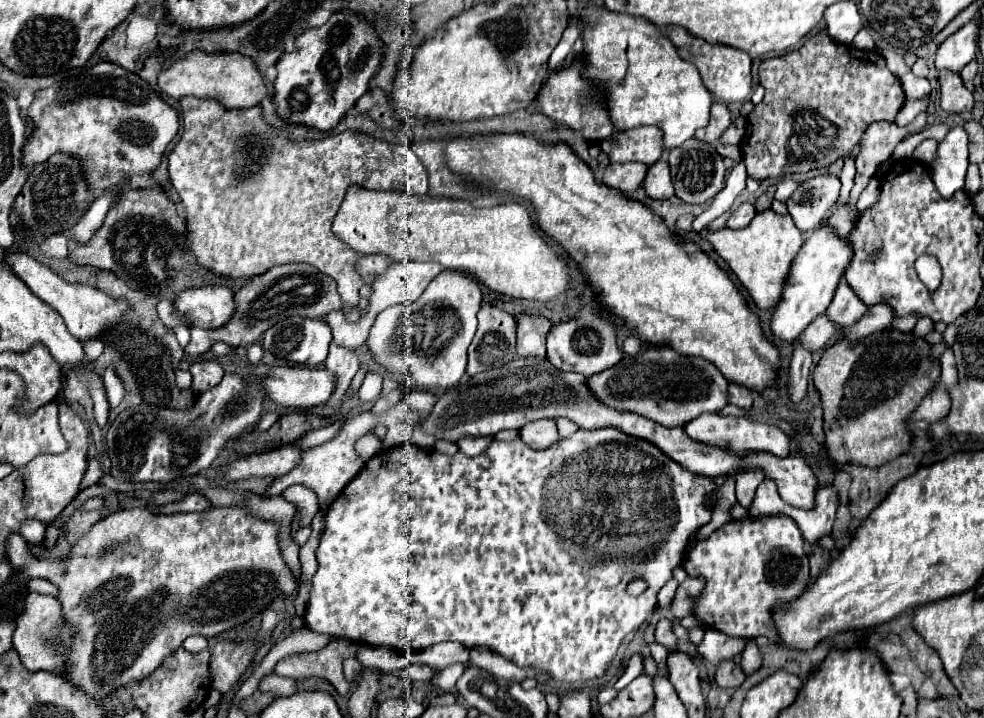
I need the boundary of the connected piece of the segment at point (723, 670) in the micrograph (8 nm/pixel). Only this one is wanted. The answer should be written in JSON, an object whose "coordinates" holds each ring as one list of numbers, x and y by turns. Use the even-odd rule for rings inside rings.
{"coordinates":[[722,661,716,667,716,683,726,689,726,687,738,687,746,679,746,673,736,661]]}

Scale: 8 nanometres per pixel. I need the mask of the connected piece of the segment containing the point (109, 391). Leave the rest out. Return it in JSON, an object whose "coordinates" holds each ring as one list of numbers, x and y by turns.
{"coordinates":[[108,369,104,373,104,387,106,387,106,397,108,397,108,403,110,403,110,409,114,409,122,401,122,397,124,397,122,381,116,379,114,369]]}

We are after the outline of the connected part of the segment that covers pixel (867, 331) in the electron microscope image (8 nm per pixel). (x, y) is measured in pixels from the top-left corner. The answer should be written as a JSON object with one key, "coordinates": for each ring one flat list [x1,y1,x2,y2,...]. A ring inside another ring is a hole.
{"coordinates":[[874,305,856,323,844,327,842,331,844,331,844,337,848,341,850,339,860,341,860,339,864,339,864,337,868,337,868,335,872,335,876,331,886,329,892,323,892,319,894,319,892,309,888,309,888,305]]}

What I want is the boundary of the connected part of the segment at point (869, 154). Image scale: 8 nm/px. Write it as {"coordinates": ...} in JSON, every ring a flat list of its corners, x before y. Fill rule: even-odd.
{"coordinates":[[920,113,916,119,905,127,896,123,872,123,862,141,862,151,856,157,856,177,854,187,850,191,850,207,856,205,860,191,874,177,874,171,880,163,886,163,894,151,894,147,911,135,922,131,927,125,928,114]]}

